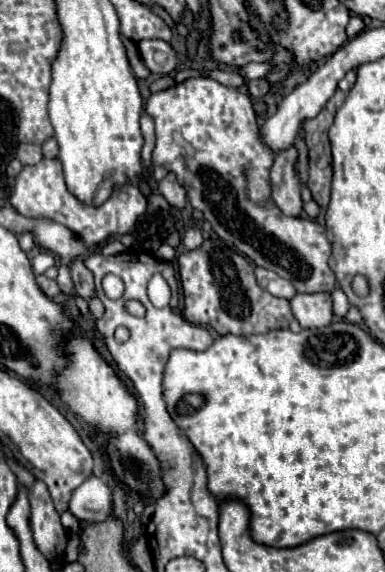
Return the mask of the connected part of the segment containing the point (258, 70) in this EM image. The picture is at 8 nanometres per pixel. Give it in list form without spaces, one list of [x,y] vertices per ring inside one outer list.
[[[248,63],[248,65],[244,67],[244,77],[246,77],[246,79],[260,79],[260,77],[264,77],[270,69],[272,69],[272,67],[270,67],[268,63]]]

